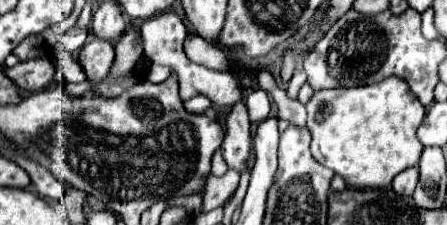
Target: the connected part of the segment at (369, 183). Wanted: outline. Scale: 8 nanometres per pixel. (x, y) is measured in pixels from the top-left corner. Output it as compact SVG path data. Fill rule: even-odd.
M399 77L355 89L317 91L307 103L307 127L313 135L311 155L341 175L349 187L387 187L397 173L417 165L423 145L415 133L423 117L425 107Z

